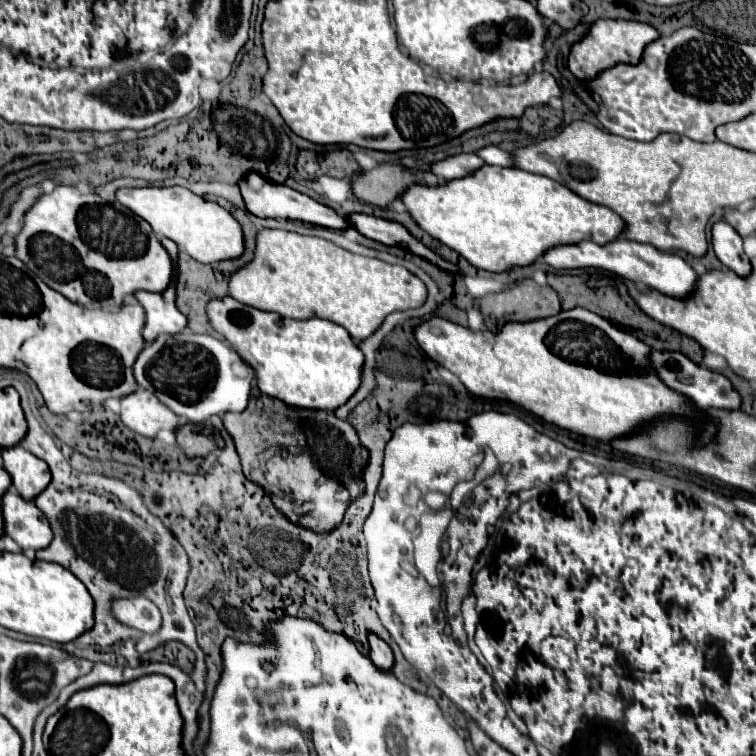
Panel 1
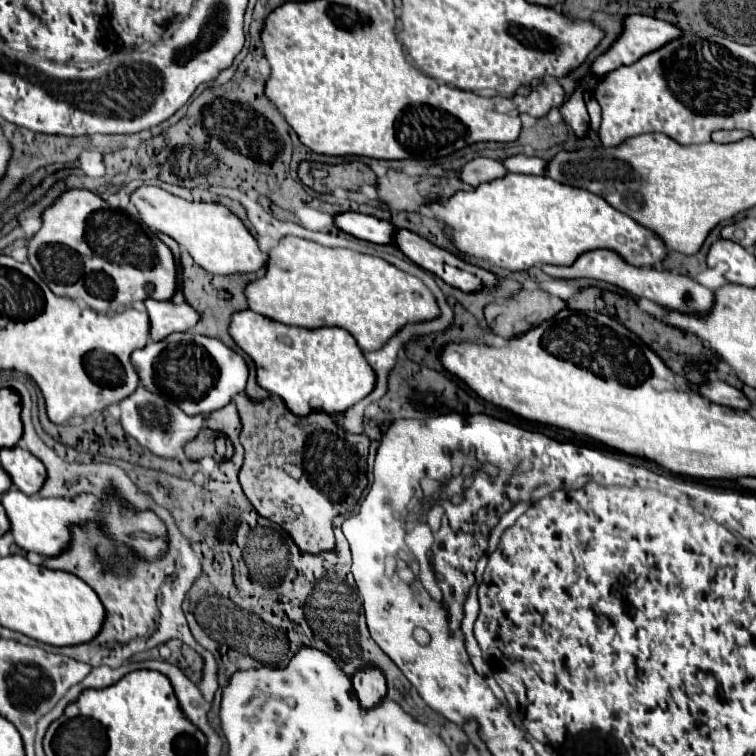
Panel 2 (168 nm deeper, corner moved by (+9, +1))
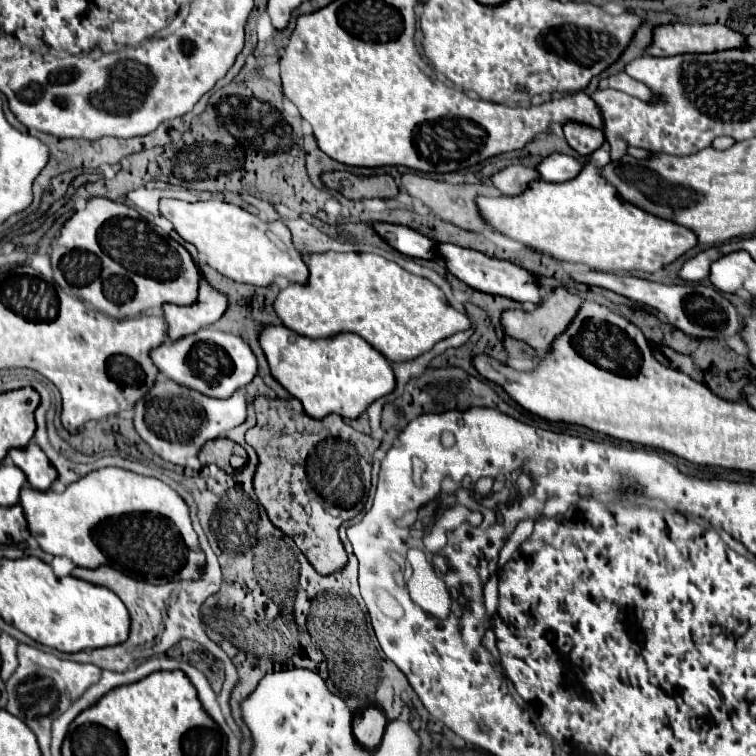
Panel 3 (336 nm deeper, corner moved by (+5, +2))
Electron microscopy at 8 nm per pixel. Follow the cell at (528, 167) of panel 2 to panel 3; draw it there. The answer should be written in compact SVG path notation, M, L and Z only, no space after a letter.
M559 153L549 155L537 167L537 171L541 173L541 177L545 181L553 181L553 183L563 183L569 177L577 177L581 169L583 169L583 165L577 159L573 159L569 155L559 155Z

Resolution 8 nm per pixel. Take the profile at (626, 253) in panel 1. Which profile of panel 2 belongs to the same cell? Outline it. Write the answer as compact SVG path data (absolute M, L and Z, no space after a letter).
M589 250L589 252L581 254L571 266L545 264L545 266L541 266L541 270L553 278L603 280L603 282L609 282L609 284L623 288L625 292L629 292L633 296L645 296L663 308L671 308L671 310L677 310L683 314L691 314L691 312L705 314L713 306L713 292L709 288L701 286L699 282L695 282L693 278L683 276L683 274L673 274L669 270L657 270L655 266L637 268L637 266L625 262L617 252L611 252L611 250Z

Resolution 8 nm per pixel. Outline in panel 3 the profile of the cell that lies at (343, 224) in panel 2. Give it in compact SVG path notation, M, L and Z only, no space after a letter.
M377 223L375 231L399 253L419 259L439 259L439 253L435 249L435 241L409 229L403 225L389 225L389 223Z

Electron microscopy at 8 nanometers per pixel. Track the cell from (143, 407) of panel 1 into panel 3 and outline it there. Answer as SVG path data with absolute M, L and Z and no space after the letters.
M177 383L175 389L155 387L147 399L135 405L135 429L141 439L165 461L185 465L189 457L195 457L201 447L217 437L225 437L229 429L241 425L247 419L247 393L235 391L229 399L203 397L195 389L187 389Z

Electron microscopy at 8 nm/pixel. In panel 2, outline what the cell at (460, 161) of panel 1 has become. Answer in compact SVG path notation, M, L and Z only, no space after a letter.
M473 158L469 160L461 170L459 170L459 178L465 182L465 184L471 184L471 186L479 186L481 182L489 182L489 180L495 180L495 178L501 178L505 176L507 170L503 168L501 162L497 160L491 160L491 158Z

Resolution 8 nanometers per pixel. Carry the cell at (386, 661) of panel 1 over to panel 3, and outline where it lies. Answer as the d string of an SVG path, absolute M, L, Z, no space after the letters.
M371 707L371 709L355 713L355 717L353 717L353 735L355 735L355 739L361 747L373 751L381 743L385 725L387 725L385 715L377 707Z

